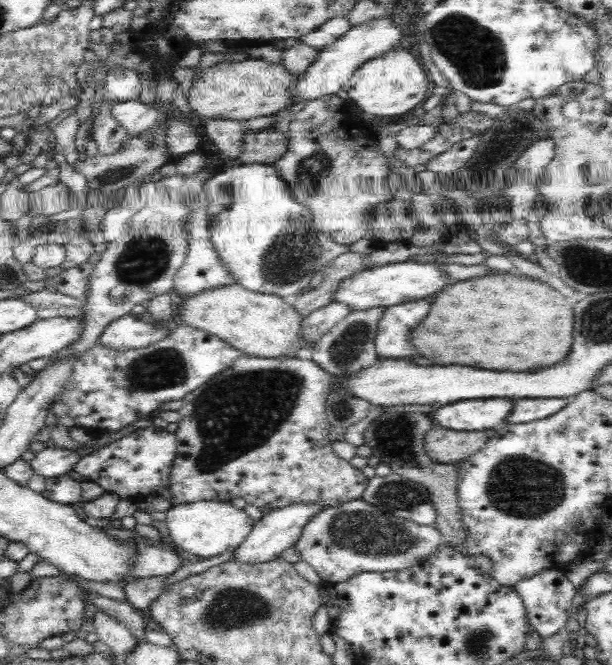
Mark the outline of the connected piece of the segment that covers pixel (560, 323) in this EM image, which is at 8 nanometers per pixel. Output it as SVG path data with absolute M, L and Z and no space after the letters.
M515 270L452 282L430 298L430 301L430 316L426 315L422 328L414 332L413 344L417 346L421 356L434 360L438 366L474 364L474 368L533 372L532 368L538 366L548 369L548 366L564 362L574 348L574 313L573 307L566 302L566 297L546 282Z

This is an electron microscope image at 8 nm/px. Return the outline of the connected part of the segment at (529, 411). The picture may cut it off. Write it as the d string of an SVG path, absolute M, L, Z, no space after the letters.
M529 398L512 399L510 410L504 424L529 423L533 420L542 420L547 416L562 410L568 404L568 398Z

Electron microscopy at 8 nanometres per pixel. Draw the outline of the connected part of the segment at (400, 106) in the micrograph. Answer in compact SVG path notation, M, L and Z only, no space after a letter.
M396 48L362 64L346 82L344 90L351 104L366 116L400 116L424 103L428 77L418 56Z

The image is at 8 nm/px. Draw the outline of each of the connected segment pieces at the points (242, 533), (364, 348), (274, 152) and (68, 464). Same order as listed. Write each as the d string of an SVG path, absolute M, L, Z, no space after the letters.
M199 500L190 504L171 506L162 517L166 520L171 540L177 547L196 557L206 559L222 554L228 550L234 551L246 538L253 527L254 520L251 519L245 509L238 509L230 505L230 501Z
M374 306L366 310L352 311L318 341L318 346L309 357L328 372L332 372L334 376L340 376L342 372L358 372L374 364L377 360L375 344L378 323L386 309L384 306Z
M270 130L250 131L244 134L240 146L240 156L236 156L236 162L243 164L268 164L273 165L283 155L287 146L287 138L278 132Z
M56 446L46 447L37 452L33 460L28 462L30 471L34 475L40 475L45 479L53 479L55 476L66 475L69 470L81 459L76 451L61 449Z

